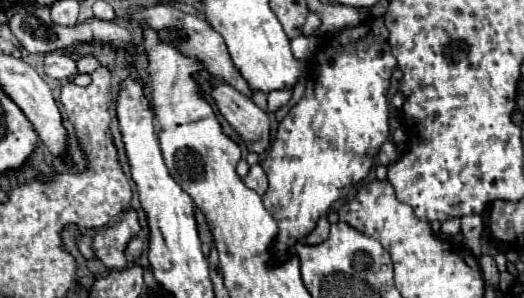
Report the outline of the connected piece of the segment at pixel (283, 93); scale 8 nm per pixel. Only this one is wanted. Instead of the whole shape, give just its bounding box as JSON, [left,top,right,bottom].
[269,90,291,112]

